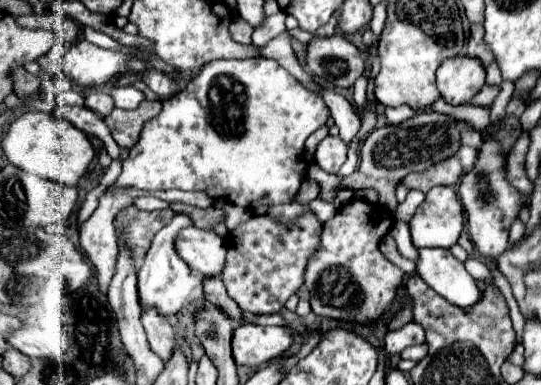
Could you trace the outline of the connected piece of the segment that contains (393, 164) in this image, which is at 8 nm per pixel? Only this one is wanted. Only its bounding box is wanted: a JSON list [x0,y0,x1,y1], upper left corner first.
[307,111,459,205]

